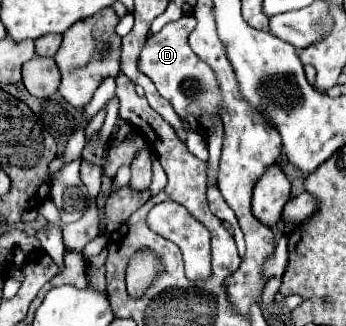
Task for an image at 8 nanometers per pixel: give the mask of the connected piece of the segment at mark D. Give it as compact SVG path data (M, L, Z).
M182 16L176 22L166 24L158 34L152 34L140 54L140 70L152 78L158 92L174 106L180 118L192 120L192 128L208 138L210 128L208 116L218 112L218 86L214 82L214 72L200 62L200 58L188 46L188 36L194 30L194 16Z

